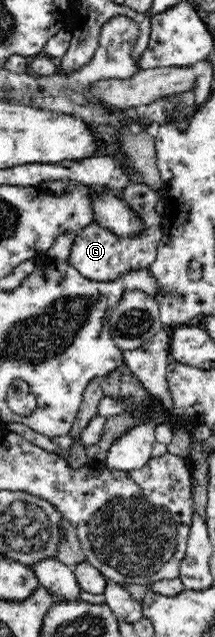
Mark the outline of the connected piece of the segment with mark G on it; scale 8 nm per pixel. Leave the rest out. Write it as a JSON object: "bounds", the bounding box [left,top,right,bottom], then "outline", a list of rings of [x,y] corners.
{"bounds":[69,184,162,281],"outline":[[[146,184],[127,185],[121,190],[121,198],[137,212],[137,216],[144,221],[143,231],[137,237],[119,237],[108,229],[92,221],[83,227],[74,237],[74,242],[69,255],[69,263],[77,271],[91,281],[115,281],[117,277],[149,267],[156,258],[158,245],[162,238],[162,216],[157,214],[155,205],[162,199],[161,190],[155,190]]]}

